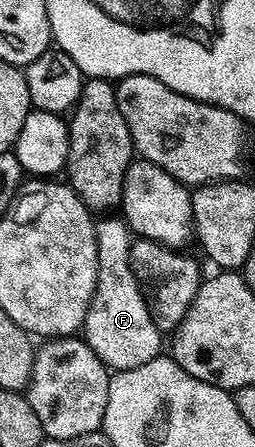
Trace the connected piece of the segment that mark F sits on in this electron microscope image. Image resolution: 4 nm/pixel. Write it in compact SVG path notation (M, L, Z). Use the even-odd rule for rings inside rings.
M105 216L96 223L97 228L97 279L91 304L87 308L83 337L110 371L139 368L147 360L155 360L162 353L163 331L157 327L153 313L145 302L145 291L137 282L129 263L134 244L129 225L124 217ZM117 217L117 218L113 218Z

